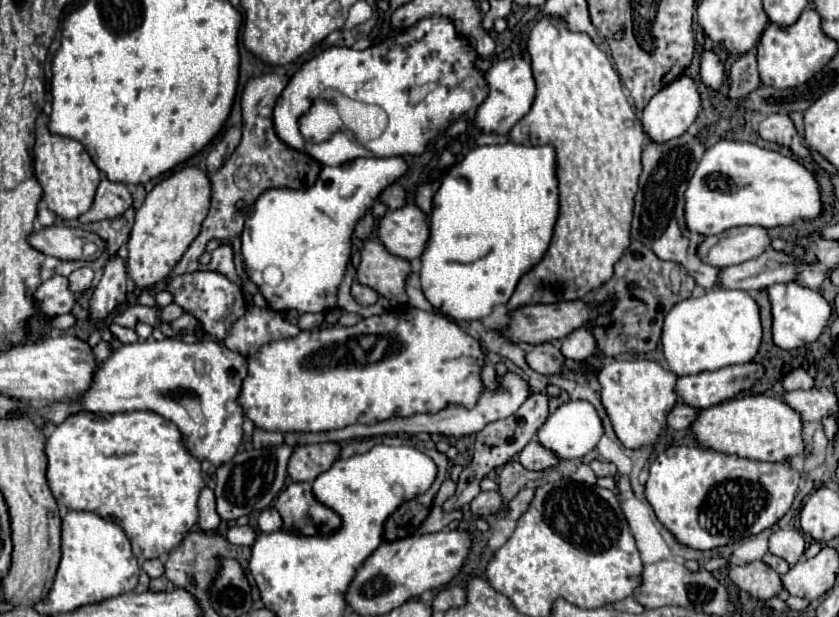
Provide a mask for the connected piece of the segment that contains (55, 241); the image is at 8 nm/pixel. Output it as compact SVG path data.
M62 224L46 226L32 232L28 236L28 242L38 252L60 260L82 260L82 248L88 242L96 242L98 246L102 246L102 240L96 234L84 232L80 228L68 228Z

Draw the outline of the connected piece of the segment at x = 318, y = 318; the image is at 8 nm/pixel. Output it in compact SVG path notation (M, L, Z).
M302 314L298 320L298 326L300 326L300 330L310 330L314 326L320 326L322 320L324 320L322 314Z

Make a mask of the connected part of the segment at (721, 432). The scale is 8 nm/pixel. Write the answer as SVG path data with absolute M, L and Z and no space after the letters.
M744 396L726 400L722 404L704 408L690 426L696 442L704 448L712 448L724 454L736 454L752 460L780 462L804 452L802 442L802 418L782 400L760 396Z

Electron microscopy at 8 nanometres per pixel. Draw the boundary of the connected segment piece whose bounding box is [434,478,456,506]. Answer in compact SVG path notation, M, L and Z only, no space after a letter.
M450 478L448 480L444 480L444 484L440 486L440 490L438 490L438 494L436 494L436 498L434 498L434 506L442 506L450 496L453 496L456 490L456 483L452 482Z

